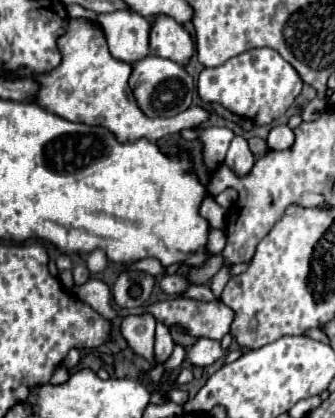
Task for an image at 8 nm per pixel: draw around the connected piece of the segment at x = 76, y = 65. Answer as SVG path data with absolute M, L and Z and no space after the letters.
M71 19L65 27L65 33L57 37L57 47L61 51L61 63L49 73L35 75L39 89L33 95L33 103L49 113L73 123L103 127L111 131L121 143L137 139L159 141L161 137L181 129L197 127L207 119L207 111L201 107L189 107L175 117L147 117L137 107L137 101L129 91L129 75L133 67L111 57L101 27L89 19Z

